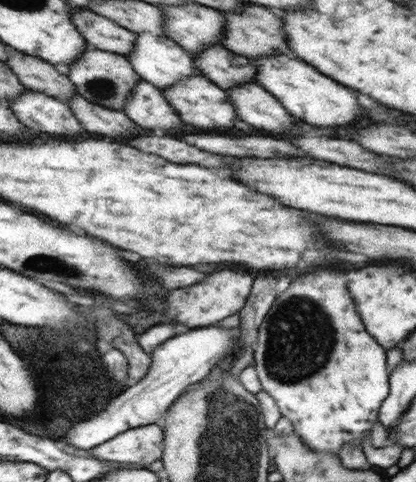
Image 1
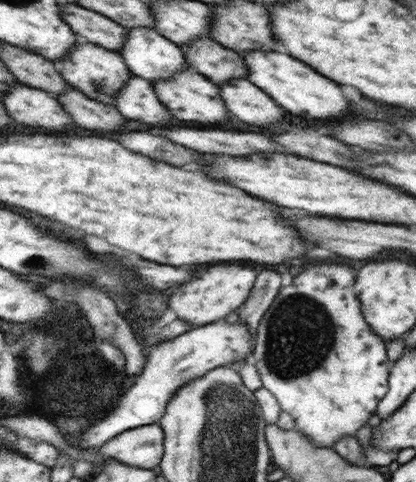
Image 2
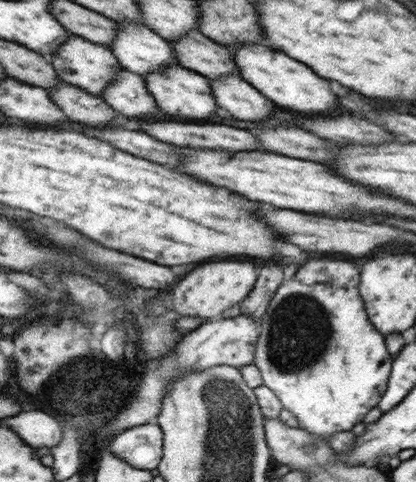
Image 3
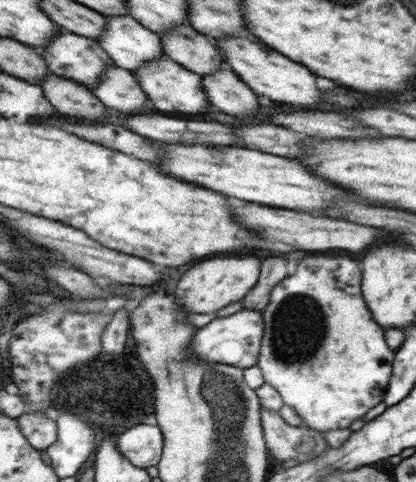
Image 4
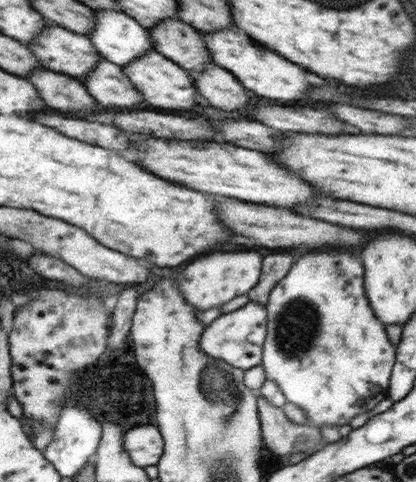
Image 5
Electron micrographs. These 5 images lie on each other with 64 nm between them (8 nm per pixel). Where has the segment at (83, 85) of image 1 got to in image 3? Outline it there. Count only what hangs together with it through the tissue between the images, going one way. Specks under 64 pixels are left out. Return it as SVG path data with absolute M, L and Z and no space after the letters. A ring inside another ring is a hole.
M72 34L48 59L53 64L60 81L70 83L72 86L90 92L90 94L94 94L94 96L98 96L101 99L104 90L114 82L115 74L123 69L118 62L117 56L108 46L90 42L85 38Z

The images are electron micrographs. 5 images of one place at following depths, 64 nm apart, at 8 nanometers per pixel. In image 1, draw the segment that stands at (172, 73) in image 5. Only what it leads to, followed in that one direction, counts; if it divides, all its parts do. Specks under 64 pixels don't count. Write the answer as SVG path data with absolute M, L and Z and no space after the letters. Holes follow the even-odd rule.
M202 74L194 75L188 80L182 80L180 84L174 84L170 88L164 88L162 95L178 112L178 117L182 118L186 124L192 124L192 126L202 128L202 130L224 132L224 130L234 128L234 122L240 120L236 115L236 110L234 110L235 107L230 103L228 92L221 90Z

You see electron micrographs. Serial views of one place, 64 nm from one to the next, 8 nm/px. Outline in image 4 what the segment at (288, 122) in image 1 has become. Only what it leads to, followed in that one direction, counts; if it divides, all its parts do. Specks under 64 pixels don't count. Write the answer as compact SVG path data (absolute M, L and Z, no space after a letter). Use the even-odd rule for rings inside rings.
M230 68L202 77L202 87L212 106L232 116L250 116L260 110L258 96Z

